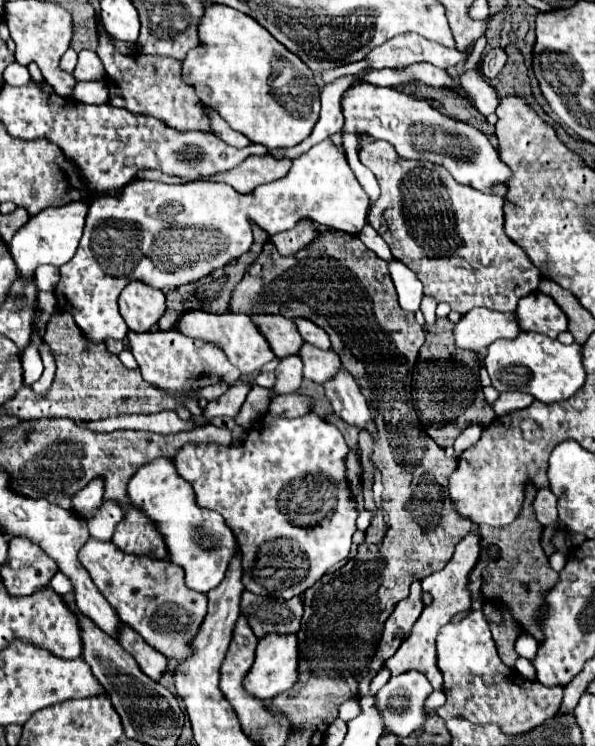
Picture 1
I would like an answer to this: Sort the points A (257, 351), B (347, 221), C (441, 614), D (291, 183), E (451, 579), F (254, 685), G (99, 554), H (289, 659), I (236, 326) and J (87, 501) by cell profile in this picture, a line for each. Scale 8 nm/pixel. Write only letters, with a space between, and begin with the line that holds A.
A I
B D
C E
F H
G
J

